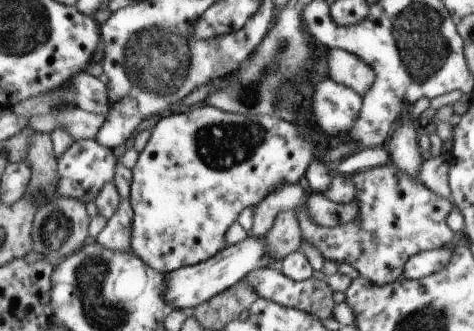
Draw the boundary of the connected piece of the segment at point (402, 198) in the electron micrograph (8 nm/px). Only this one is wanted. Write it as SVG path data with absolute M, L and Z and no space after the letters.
M381 165L356 172L351 177L351 182L355 191L354 201L359 208L359 214L352 223L336 227L323 227L316 225L301 211L294 211L299 223L301 239L311 243L322 254L323 259L354 266L359 271L359 277L363 277L372 285L384 287L402 278L403 265L412 256L423 251L446 247L448 242L452 242L454 232L444 224L444 214L450 212L452 204L448 202L448 199L429 192L418 180L407 178L394 165Z

